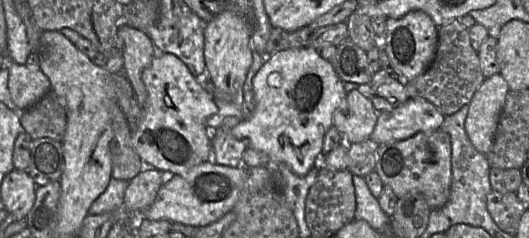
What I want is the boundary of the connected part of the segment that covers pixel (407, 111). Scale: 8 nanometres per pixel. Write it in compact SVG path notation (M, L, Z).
M409 98L392 110L379 113L370 138L385 144L401 141L425 131L440 129L445 116L432 103L419 98Z

